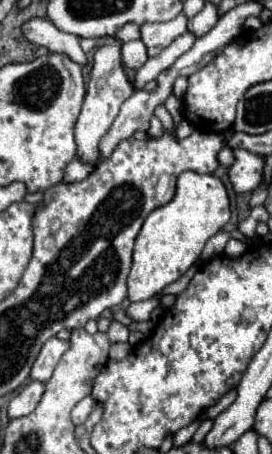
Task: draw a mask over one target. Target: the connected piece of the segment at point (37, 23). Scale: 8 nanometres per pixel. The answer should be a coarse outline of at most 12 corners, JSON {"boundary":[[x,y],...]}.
{"boundary":[[49,19],[27,21],[23,33],[49,53],[67,55],[81,67],[87,55],[79,37]]}

